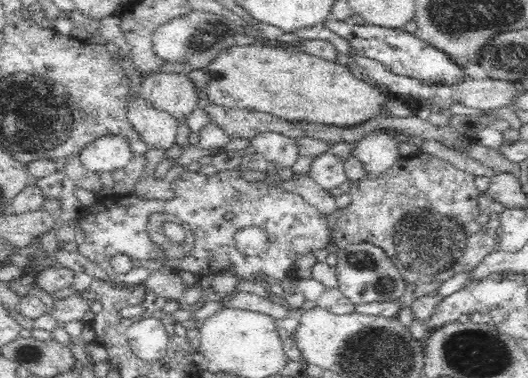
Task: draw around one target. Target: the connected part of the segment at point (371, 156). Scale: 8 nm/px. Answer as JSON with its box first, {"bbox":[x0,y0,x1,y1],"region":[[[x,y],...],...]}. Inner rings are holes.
{"bbox":[350,132,401,178],"region":[[[372,132],[370,136],[350,145],[350,156],[355,156],[367,174],[378,178],[401,158],[398,136],[391,132]]]}

